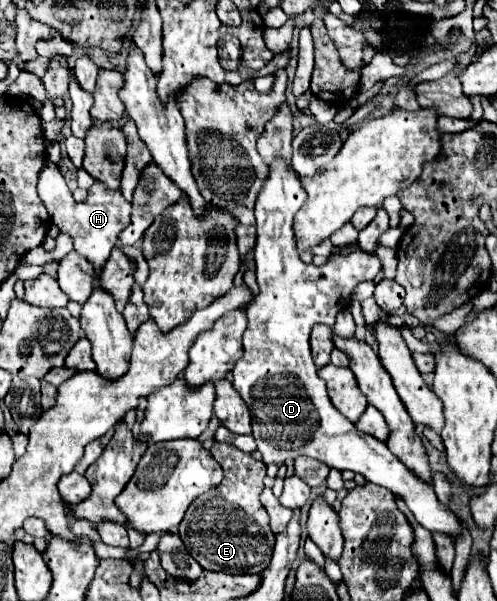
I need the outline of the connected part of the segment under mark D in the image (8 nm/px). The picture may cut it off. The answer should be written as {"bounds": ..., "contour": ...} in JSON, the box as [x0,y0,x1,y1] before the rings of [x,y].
{"bounds":[232,156,460,536],"contour":[[[276,156],[274,162],[270,164],[268,176],[260,188],[260,194],[256,198],[256,278],[260,292],[258,296],[248,304],[246,314],[248,314],[248,328],[244,332],[244,356],[236,362],[232,376],[234,376],[234,388],[240,392],[244,402],[250,408],[252,414],[252,434],[258,444],[258,450],[262,452],[264,464],[284,464],[288,458],[296,458],[300,454],[316,458],[324,462],[328,468],[336,470],[352,470],[360,472],[368,482],[380,484],[388,490],[392,490],[396,496],[404,496],[404,502],[408,502],[408,508],[416,516],[416,520],[428,528],[430,532],[444,532],[450,536],[460,534],[460,524],[454,512],[446,510],[436,494],[434,488],[424,484],[422,480],[416,480],[404,464],[388,450],[388,446],[360,430],[350,420],[344,420],[336,408],[332,408],[332,402],[328,400],[326,394],[326,384],[324,380],[318,378],[318,368],[312,360],[310,352],[310,330],[316,322],[326,322],[334,324],[334,318],[340,310],[344,310],[344,300],[346,306],[350,304],[352,292],[358,286],[358,282],[372,280],[382,264],[376,254],[376,250],[366,252],[360,246],[350,248],[350,254],[330,254],[328,262],[324,266],[306,266],[298,256],[296,256],[296,242],[292,236],[292,220],[294,214],[302,208],[306,202],[306,192],[300,182],[300,174],[282,158]]]}

